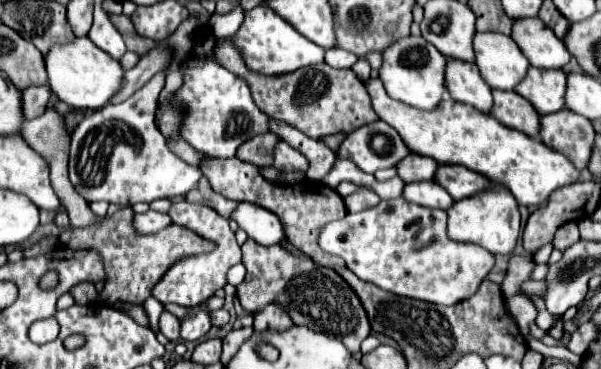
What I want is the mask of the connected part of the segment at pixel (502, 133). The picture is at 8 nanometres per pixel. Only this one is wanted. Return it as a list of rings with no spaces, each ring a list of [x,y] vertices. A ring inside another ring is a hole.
[[[379,78],[367,80],[365,88],[377,116],[399,132],[411,152],[431,156],[439,164],[461,164],[493,182],[501,182],[521,206],[541,206],[553,190],[573,184],[579,178],[579,170],[569,164],[565,156],[551,150],[541,140],[533,140],[519,130],[503,126],[493,116],[483,114],[473,106],[445,98],[433,112],[425,112],[391,100]]]

